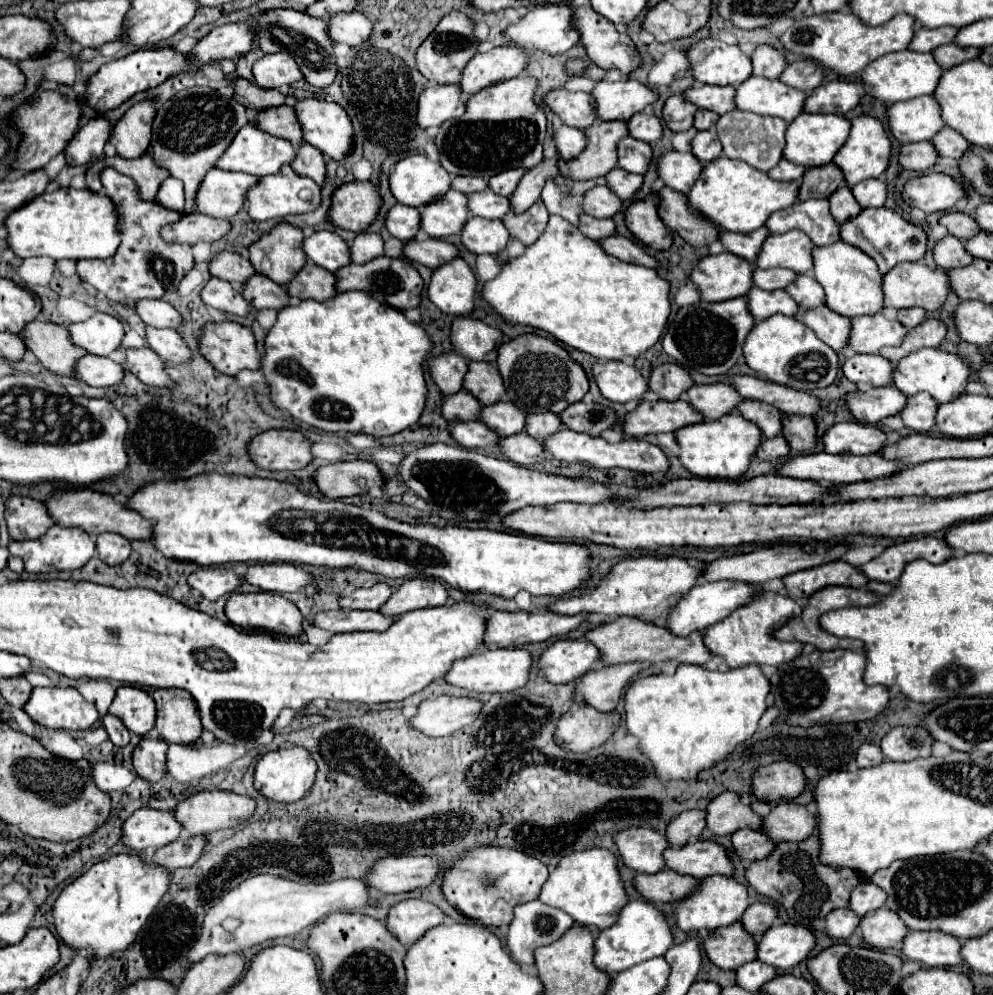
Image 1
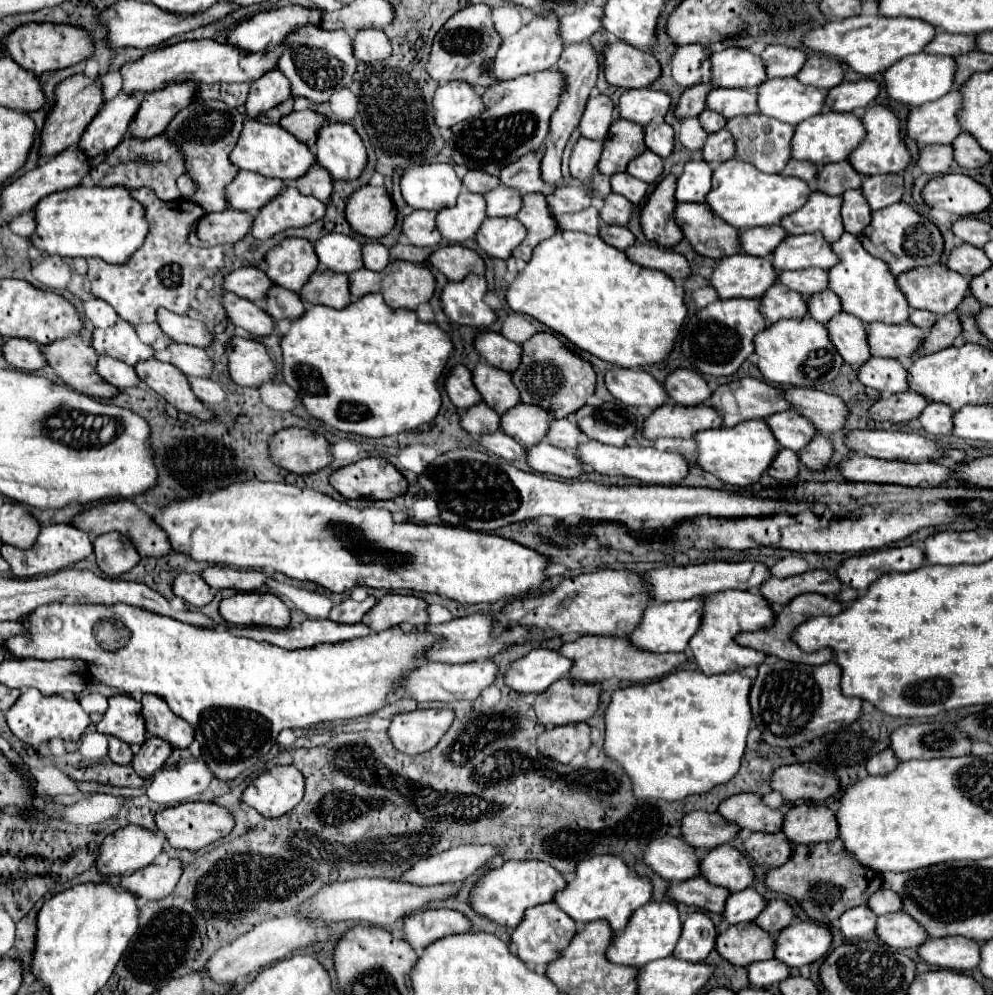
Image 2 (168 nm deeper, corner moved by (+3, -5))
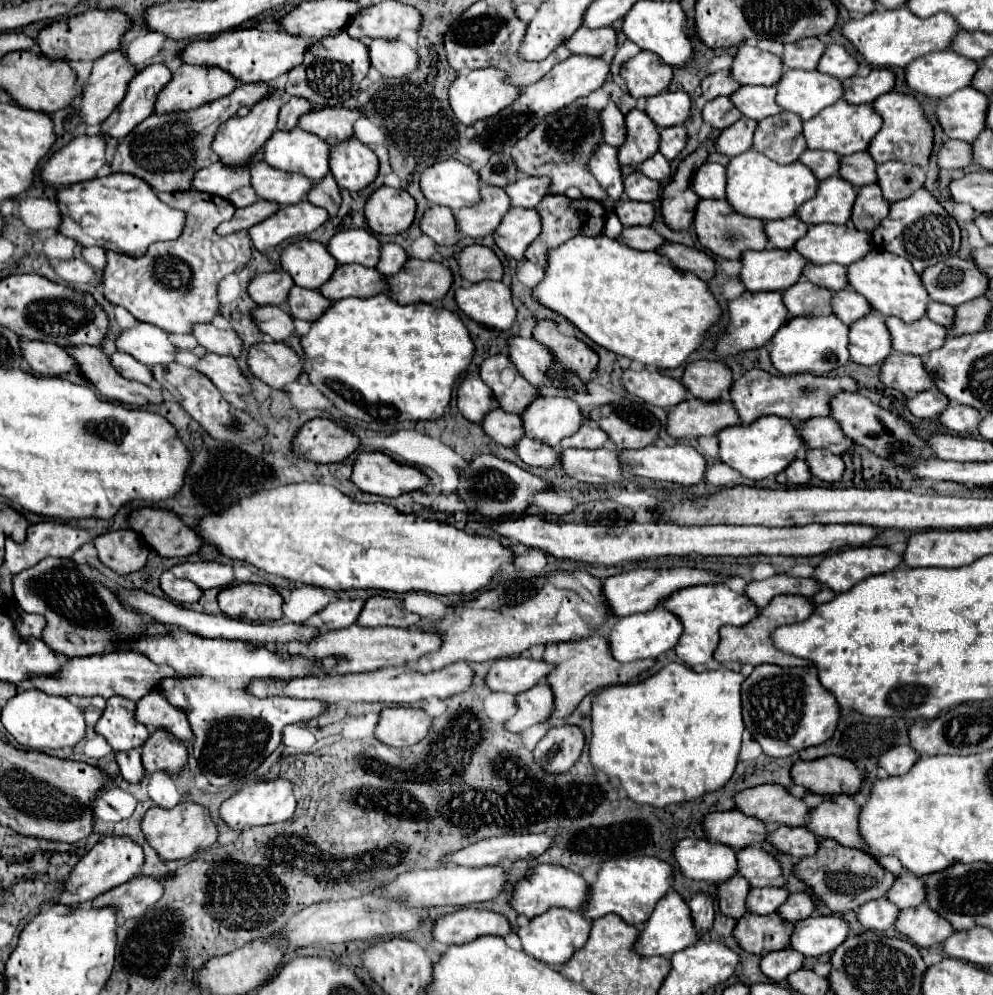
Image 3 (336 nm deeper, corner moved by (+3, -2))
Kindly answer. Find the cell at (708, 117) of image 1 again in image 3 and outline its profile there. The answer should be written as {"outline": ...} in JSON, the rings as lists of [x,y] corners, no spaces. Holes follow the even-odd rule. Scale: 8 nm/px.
{"outline":[[[721,96],[721,98],[715,98],[715,100],[707,102],[703,112],[701,112],[701,116],[713,128],[723,130],[723,128],[731,126],[733,122],[737,122],[741,118],[741,112],[729,102],[729,98]]]}

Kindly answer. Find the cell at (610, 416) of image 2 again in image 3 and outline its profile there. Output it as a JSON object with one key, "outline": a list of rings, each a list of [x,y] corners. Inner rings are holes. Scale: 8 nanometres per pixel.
{"outline":[[[613,402],[593,408],[589,418],[607,432],[617,448],[645,448],[657,440],[659,420],[641,402]]]}

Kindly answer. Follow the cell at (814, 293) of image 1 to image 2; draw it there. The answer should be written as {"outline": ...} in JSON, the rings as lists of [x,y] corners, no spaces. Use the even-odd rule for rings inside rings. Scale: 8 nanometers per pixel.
{"outline":[[[825,289],[821,293],[815,293],[807,301],[807,305],[809,305],[809,315],[819,323],[827,323],[835,315],[841,313],[841,301],[837,301],[837,295],[829,289]]]}

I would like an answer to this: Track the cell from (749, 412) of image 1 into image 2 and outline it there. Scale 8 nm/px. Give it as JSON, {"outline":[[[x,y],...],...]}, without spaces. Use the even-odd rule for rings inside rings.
{"outline":[[[793,409],[771,415],[767,419],[767,425],[771,427],[771,431],[773,431],[775,439],[781,443],[781,447],[787,447],[793,451],[803,449],[817,433],[815,425],[807,417],[801,417]]]}

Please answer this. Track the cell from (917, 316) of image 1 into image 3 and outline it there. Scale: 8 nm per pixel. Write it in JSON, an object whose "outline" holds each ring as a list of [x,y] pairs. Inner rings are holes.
{"outline":[[[929,302],[925,316],[929,320],[945,326],[945,328],[949,328],[953,324],[953,308],[945,306],[945,304],[939,304],[939,302]]]}

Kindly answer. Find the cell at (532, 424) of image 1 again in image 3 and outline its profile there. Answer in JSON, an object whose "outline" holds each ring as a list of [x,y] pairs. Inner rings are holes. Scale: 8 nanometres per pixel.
{"outline":[[[583,422],[575,434],[561,440],[559,448],[563,450],[565,448],[601,448],[605,440],[607,440],[607,434],[601,428],[593,428],[587,422]]]}

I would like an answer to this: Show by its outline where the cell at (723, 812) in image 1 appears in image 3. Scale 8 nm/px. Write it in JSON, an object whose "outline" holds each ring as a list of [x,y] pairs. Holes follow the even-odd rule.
{"outline":[[[761,784],[747,788],[733,796],[737,810],[753,816],[765,824],[803,826],[809,814],[809,806],[803,800],[791,796],[779,784]]]}

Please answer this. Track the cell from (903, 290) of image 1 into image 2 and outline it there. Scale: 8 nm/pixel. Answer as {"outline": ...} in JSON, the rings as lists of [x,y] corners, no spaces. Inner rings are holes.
{"outline":[[[945,263],[905,271],[897,277],[897,283],[913,309],[927,309],[937,315],[955,311],[969,293],[969,279],[951,271]]]}

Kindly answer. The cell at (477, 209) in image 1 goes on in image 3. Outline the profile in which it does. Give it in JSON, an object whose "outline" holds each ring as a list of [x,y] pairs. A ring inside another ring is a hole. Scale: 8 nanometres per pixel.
{"outline":[[[521,176],[517,182],[505,186],[505,192],[511,200],[511,206],[519,208],[535,208],[537,202],[549,192],[549,178],[529,178]]]}

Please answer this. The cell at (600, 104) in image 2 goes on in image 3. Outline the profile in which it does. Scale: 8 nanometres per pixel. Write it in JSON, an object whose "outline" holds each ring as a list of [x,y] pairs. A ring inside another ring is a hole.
{"outline":[[[609,100],[609,104],[599,112],[599,120],[601,120],[601,128],[603,128],[603,140],[615,148],[619,148],[625,142],[625,120],[621,110],[615,106],[613,100]]]}

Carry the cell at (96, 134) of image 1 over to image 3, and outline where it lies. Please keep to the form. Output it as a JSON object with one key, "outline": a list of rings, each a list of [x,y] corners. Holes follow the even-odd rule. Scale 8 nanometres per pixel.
{"outline":[[[151,64],[129,82],[123,102],[101,124],[103,136],[123,140],[139,122],[153,114],[157,92],[171,80],[171,72],[165,64]]]}

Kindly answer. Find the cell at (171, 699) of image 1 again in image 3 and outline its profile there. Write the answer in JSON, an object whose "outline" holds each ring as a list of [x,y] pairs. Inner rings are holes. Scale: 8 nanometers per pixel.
{"outline":[[[149,692],[137,702],[135,718],[151,730],[163,728],[171,732],[181,742],[193,740],[193,732],[189,720],[185,718],[185,712],[171,706],[159,692]]]}

